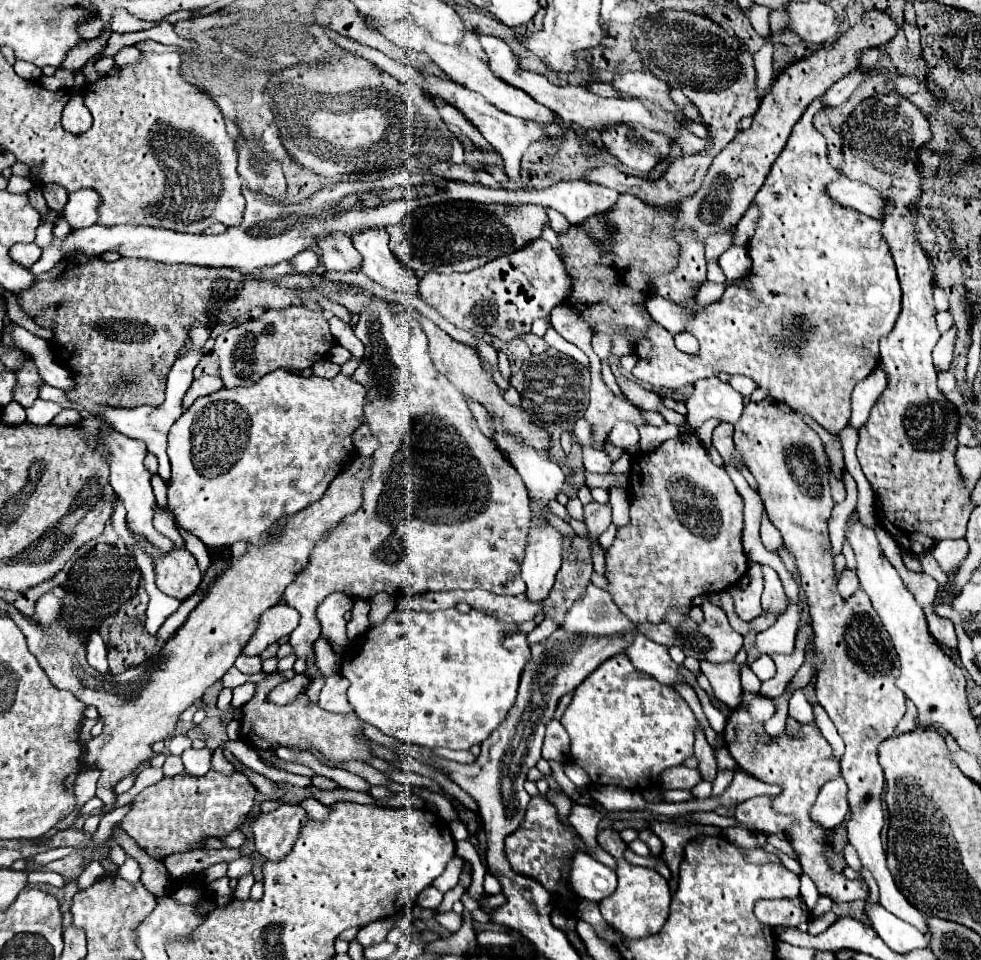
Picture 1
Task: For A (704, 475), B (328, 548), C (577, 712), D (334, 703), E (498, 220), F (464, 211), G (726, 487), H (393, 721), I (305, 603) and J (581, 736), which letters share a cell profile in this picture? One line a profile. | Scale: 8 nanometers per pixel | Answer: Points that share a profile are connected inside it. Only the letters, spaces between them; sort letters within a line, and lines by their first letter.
A G
B I
C J
D
E F
H

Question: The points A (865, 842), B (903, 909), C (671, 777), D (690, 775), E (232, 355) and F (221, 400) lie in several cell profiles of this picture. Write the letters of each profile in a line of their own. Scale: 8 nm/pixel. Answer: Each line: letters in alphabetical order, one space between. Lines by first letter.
A B
C D
E
F

